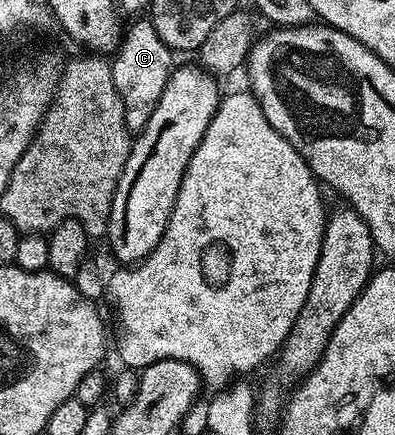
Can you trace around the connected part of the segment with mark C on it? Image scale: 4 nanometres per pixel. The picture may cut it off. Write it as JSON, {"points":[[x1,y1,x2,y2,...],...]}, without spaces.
{"points":[[142,16,134,21,138,20,127,30,125,27,110,64,112,80,116,80,116,92,120,92,120,100,124,104,126,127,131,132,140,131,144,124,148,124,152,112,156,112,156,104,160,104,160,96,164,96,164,88,176,66,175,55,168,44,164,44,164,40,156,36,156,28,150,23,149,17]]}

